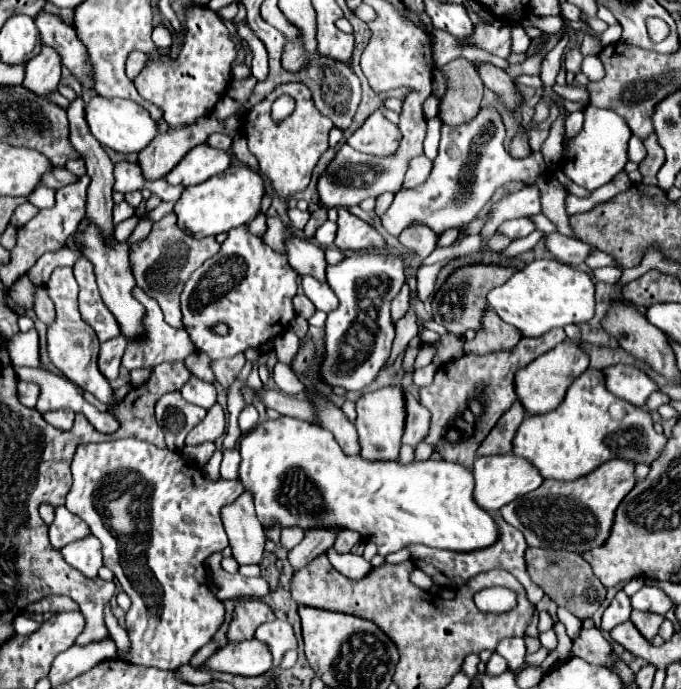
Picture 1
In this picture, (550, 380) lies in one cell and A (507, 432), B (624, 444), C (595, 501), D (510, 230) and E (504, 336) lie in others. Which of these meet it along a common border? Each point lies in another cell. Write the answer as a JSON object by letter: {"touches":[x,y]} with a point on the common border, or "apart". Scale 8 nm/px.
{"A":{"touches":[522,406]},"B":{"touches":[564,396]},"C":"apart","D":"apart","E":"apart"}

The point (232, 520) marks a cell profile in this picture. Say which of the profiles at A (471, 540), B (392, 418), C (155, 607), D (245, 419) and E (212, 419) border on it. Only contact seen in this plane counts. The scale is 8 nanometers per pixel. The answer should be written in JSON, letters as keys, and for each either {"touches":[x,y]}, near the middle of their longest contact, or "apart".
{"A":{"touches":[257,517]},"B":"apart","C":{"touches":[221,519]},"D":"apart","E":"apart"}

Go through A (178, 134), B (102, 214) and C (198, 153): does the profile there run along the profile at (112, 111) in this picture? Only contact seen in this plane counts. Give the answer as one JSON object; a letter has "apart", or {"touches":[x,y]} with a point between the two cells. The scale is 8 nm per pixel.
{"A":{"touches":[147,143]},"B":{"touches":[89,129]},"C":"apart"}

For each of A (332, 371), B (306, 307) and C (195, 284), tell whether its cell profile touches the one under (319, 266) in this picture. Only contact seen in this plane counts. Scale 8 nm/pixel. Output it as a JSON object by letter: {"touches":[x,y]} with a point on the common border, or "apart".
{"A":{"touches":[326,274]},"B":"apart","C":{"touches":[292,266]}}

